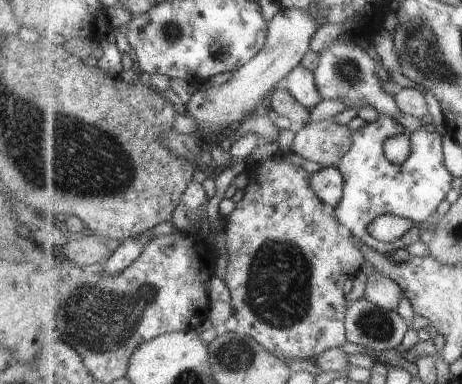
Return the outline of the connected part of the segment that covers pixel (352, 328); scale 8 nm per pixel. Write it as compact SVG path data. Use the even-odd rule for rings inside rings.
M365 297L349 307L346 323L348 341L375 351L397 349L411 329L398 310L386 310Z

